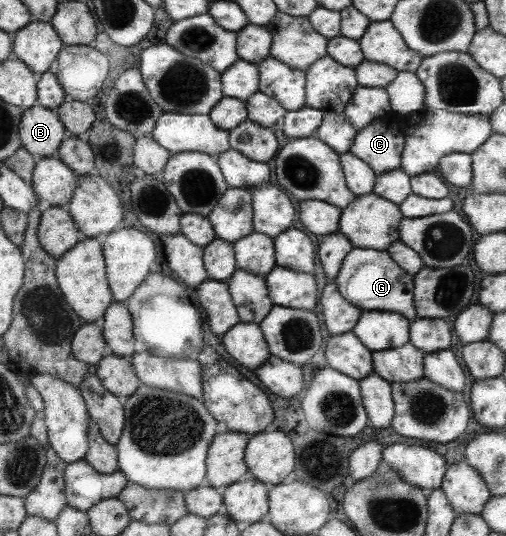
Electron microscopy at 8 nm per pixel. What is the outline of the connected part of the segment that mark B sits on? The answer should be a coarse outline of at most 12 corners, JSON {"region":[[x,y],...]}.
{"region":[[34,104],[17,128],[23,149],[51,157],[63,141],[54,110]]}

